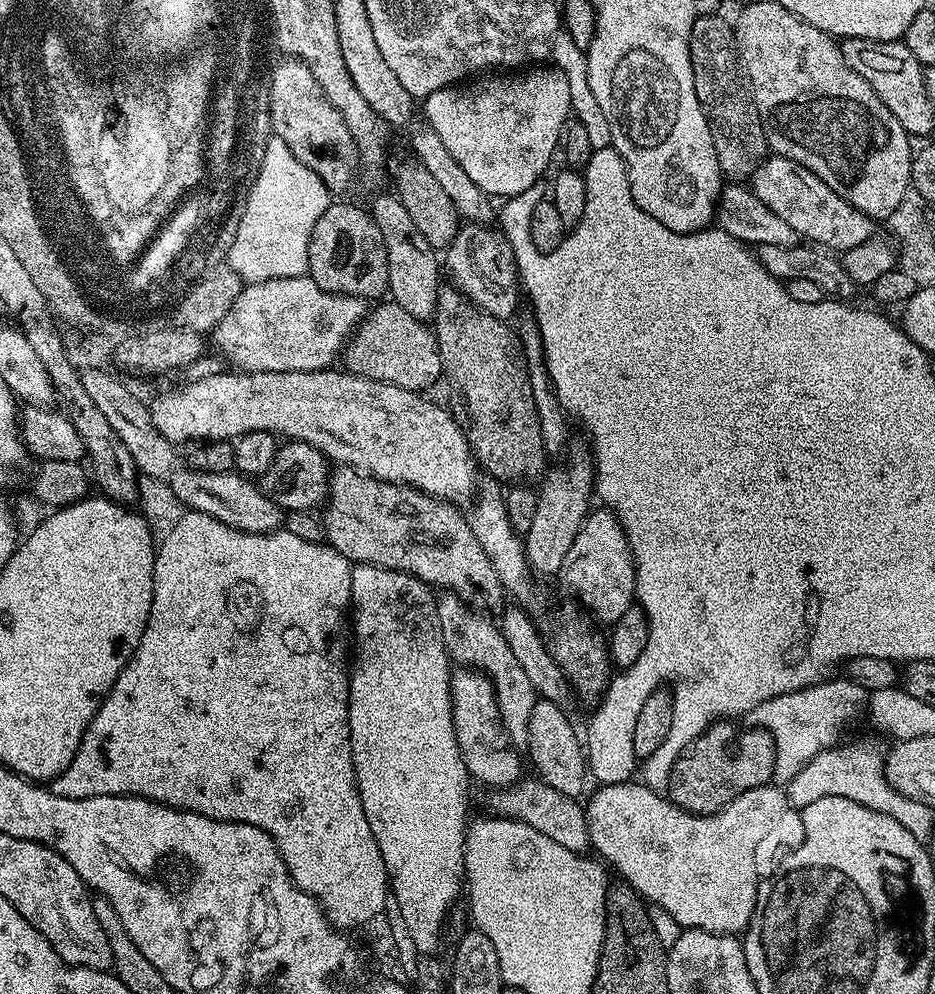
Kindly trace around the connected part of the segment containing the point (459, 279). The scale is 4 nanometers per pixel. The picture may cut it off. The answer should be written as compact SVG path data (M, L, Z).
M471 222L465 223L459 227L455 238L445 249L444 255L446 255L446 258L444 257L444 266L447 273L448 270L450 272L451 283L472 304L499 320L506 322L512 318L510 316L515 312L518 306L518 298L520 299L520 282L517 277L516 265L511 248L504 241L501 233L498 233L495 229L487 225L473 224Z

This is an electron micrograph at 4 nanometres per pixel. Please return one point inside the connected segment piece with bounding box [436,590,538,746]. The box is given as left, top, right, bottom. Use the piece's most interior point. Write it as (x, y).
(469, 638)

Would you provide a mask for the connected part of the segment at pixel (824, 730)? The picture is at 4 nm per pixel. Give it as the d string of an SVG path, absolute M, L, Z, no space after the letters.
M847 678L836 680L833 684L828 683L811 684L809 688L794 690L790 694L782 694L778 698L770 698L756 706L754 710L748 712L746 717L747 723L763 728L765 732L769 732L772 736L774 750L776 751L774 770L772 771L773 781L790 781L812 758L833 747L840 740L838 738L843 734L844 727L847 724L854 723L863 712L865 715L866 709L870 704L869 689L862 687L860 684L855 684L853 680Z

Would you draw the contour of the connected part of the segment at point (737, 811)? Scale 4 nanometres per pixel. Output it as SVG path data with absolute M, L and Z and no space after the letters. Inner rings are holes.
M627 782L623 784L600 784L596 789L597 792L592 797L589 795L586 800L586 815L588 817L588 842L594 849L597 848L601 852L599 855L603 857L609 865L620 871L619 879L631 886L635 892L640 893L641 897L649 905L666 910L670 914L670 918L674 918L674 922L678 922L681 929L701 928L707 932L723 932L725 934L740 934L745 931L750 922L750 918L756 909L756 889L758 887L758 879L756 880L756 851L760 848L760 843L771 834L776 828L776 823L784 816L784 807L789 807L787 795L783 791L780 792L776 786L765 786L763 788L755 788L754 790L746 790L746 794L742 794L738 798L734 798L734 802L721 810L715 812L713 816L695 816L693 812L683 812L678 805L673 804L667 795L655 792L653 788L648 787L643 782Z

